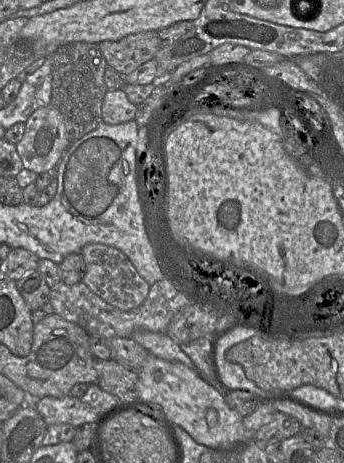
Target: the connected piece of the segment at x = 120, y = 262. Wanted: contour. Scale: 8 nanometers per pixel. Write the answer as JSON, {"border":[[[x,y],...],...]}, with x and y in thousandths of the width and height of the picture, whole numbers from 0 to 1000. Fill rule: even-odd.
{"border":[[[267,525],[247,529],[233,549],[247,566],[247,590],[235,609],[282,639],[358,672],[392,667],[419,652],[436,616],[404,594],[360,546],[305,527]]]}

